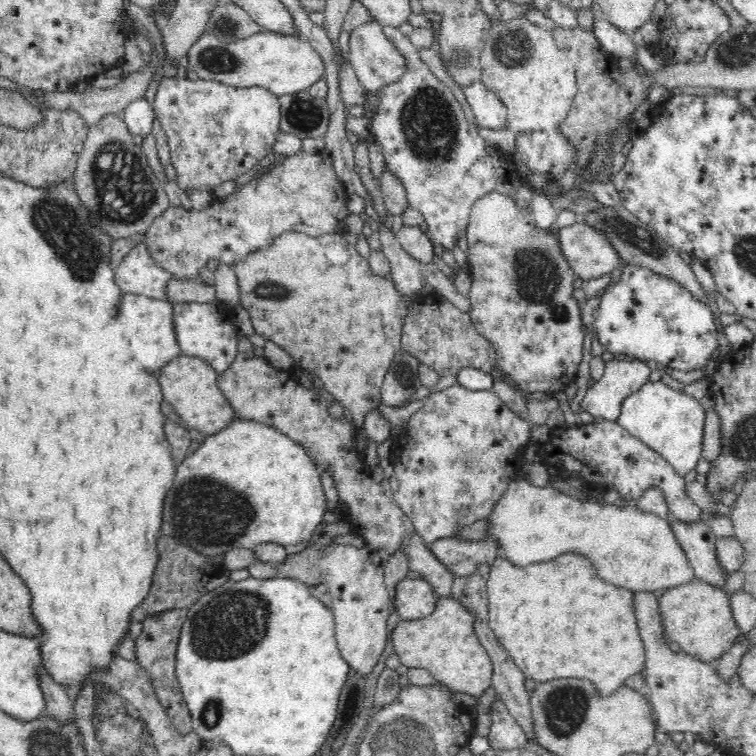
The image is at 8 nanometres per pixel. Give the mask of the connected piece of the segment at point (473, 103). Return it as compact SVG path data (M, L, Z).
M480 80L463 89L466 102L480 127L494 130L508 127L506 107Z

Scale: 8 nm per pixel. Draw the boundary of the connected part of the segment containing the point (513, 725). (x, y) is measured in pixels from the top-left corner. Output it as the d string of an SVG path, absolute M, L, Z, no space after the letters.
M500 700L492 706L492 728L487 739L492 749L512 750L527 746L525 730L518 724L507 706Z

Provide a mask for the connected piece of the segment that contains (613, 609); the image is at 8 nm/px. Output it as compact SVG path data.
M566 553L546 562L530 563L526 567L514 567L505 558L496 558L491 565L489 566L490 576L488 576L485 585L487 587L487 625L492 629L499 643L508 651L508 654L514 659L514 662L527 679L535 680L536 683L544 683L558 678L582 678L590 681L595 688L598 688L597 691L604 696L624 686L625 680L629 676L644 670L644 645L639 633L639 626L636 626L637 620L636 616L634 616L634 608L630 606L634 592L606 583L596 577L595 571L588 564L586 557L579 556L576 553Z

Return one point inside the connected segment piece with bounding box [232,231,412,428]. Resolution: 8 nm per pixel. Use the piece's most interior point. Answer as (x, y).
(343, 323)

